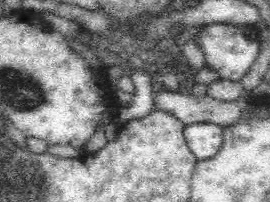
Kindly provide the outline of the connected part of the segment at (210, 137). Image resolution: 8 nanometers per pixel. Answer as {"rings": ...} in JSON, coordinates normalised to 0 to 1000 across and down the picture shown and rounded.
{"rings":[[[696,614],[685,644],[700,733],[733,792],[796,772],[826,728],[826,629],[796,614]]]}

